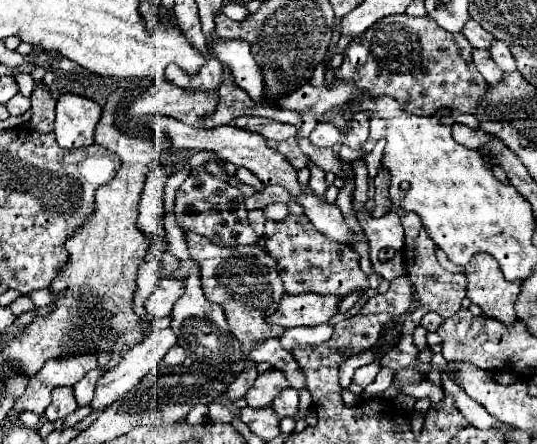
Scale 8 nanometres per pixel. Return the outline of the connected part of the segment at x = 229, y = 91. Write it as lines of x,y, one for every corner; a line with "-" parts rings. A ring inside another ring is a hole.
225,70
225,84
221,86
221,98
215,108
213,118
207,118
203,128
217,128
229,124
233,118
239,116
263,116
277,122
287,122
301,127
301,116
297,112
281,112
281,108
269,108
269,104
253,104
247,94
243,94
233,80
229,80
229,72

